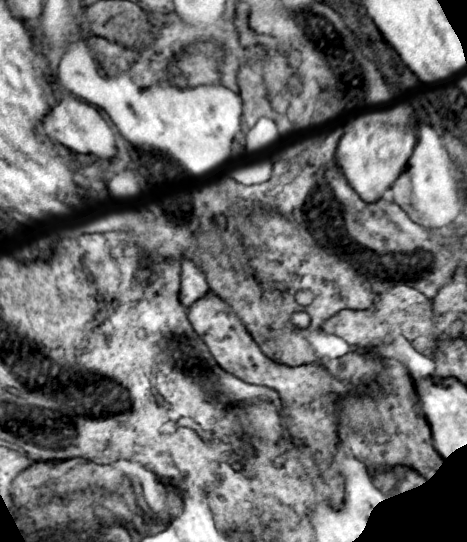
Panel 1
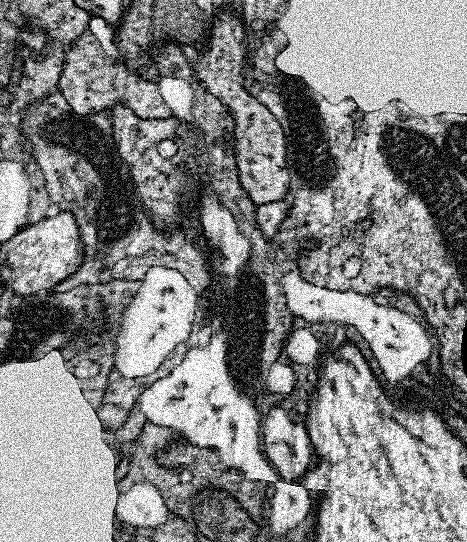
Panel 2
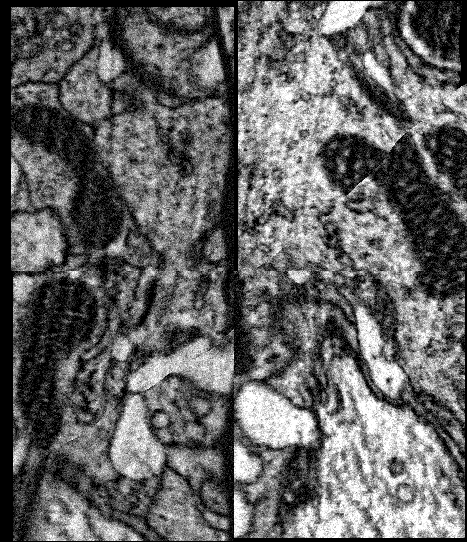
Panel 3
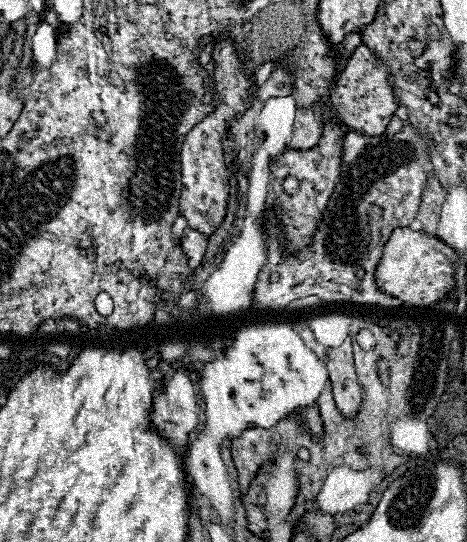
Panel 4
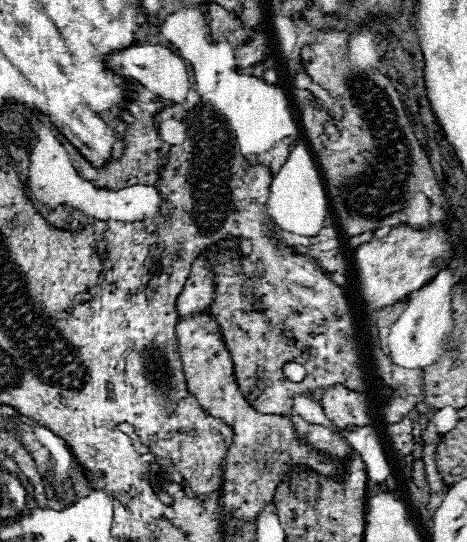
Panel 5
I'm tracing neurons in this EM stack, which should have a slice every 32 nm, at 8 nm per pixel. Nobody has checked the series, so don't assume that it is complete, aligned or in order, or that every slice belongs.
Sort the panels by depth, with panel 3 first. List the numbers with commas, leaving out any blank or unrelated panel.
3, 5, 1, 2, 4

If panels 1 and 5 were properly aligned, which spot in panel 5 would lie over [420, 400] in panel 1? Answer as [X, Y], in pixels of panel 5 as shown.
[366, 498]

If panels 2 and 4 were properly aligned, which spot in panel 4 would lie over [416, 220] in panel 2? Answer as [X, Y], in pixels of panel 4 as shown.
[38, 260]

